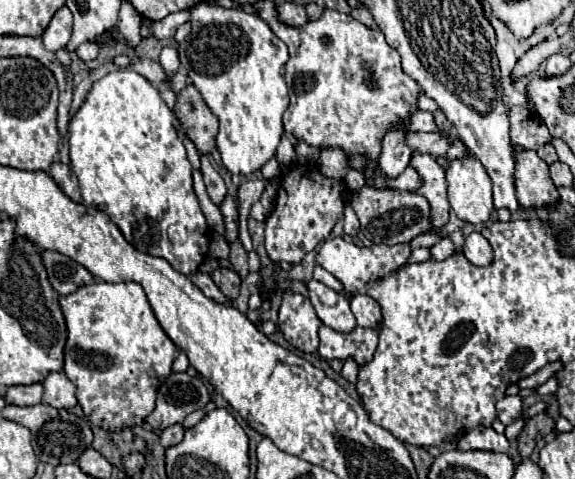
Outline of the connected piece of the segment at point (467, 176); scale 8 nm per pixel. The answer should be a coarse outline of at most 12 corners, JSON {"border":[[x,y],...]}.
{"border":[[475,157],[449,163],[447,191],[461,221],[493,211],[491,179]]}

